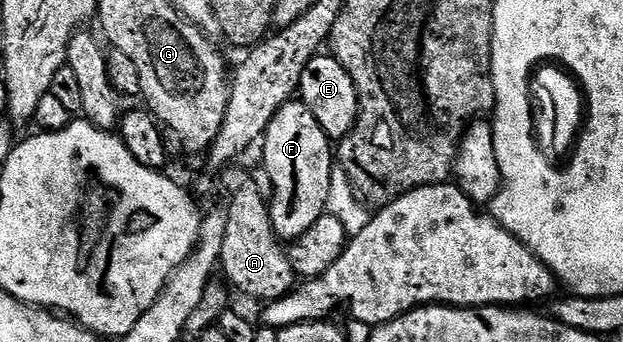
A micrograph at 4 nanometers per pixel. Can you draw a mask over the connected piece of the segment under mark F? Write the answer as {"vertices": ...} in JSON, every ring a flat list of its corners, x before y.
{"vertices":[[292,100,283,105,277,112,277,116,269,124,266,134,261,139,262,146,263,160,261,160,261,166,268,170,271,181,269,194,271,223,275,229,275,235,280,240,292,242,305,234,309,228,313,227,313,224,317,223,317,220,327,213,329,180,333,169,333,142,327,137,303,101]]}

